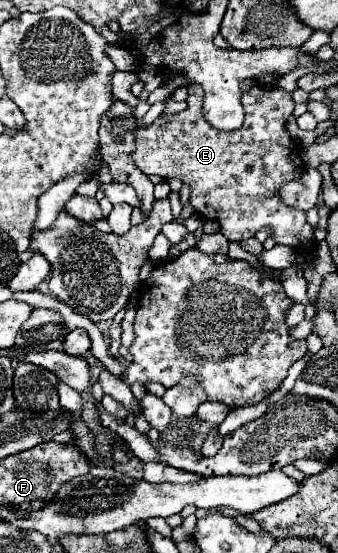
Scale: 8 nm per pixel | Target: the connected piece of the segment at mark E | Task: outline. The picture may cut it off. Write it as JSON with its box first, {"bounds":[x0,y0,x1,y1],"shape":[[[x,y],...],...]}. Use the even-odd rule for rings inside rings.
{"bounds":[134,78,314,250],"shape":[[[252,78],[252,86],[244,90],[242,104],[246,110],[246,120],[242,128],[234,132],[222,132],[212,128],[204,114],[203,90],[200,85],[192,83],[188,87],[188,108],[172,114],[168,118],[158,118],[152,126],[138,126],[136,128],[136,152],[134,152],[134,162],[144,174],[158,174],[162,178],[180,178],[182,182],[188,182],[192,188],[190,204],[196,208],[196,212],[206,218],[206,220],[216,220],[222,228],[222,234],[228,240],[236,240],[236,236],[254,236],[260,228],[270,226],[272,238],[278,244],[294,246],[296,250],[312,248],[314,242],[314,228],[306,222],[306,212],[290,208],[282,202],[280,198],[280,186],[298,180],[302,176],[302,160],[300,160],[300,144],[290,140],[290,134],[286,130],[286,120],[290,118],[294,110],[294,100],[292,94],[282,90],[282,88],[264,88]]]}

